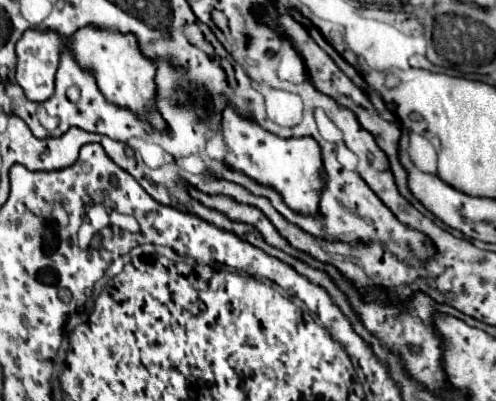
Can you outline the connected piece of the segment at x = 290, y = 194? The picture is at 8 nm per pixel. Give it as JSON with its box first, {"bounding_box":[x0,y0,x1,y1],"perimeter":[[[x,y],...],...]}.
{"bounding_box":[222,106,320,214],"perimeter":[[[228,106],[224,110],[224,126],[222,126],[228,154],[224,162],[232,166],[234,170],[240,170],[254,178],[260,184],[268,184],[274,190],[278,190],[284,198],[284,202],[300,212],[300,214],[316,214],[316,202],[320,202],[320,146],[314,138],[280,138],[276,134],[270,134],[256,126],[256,122],[244,122]]]}

